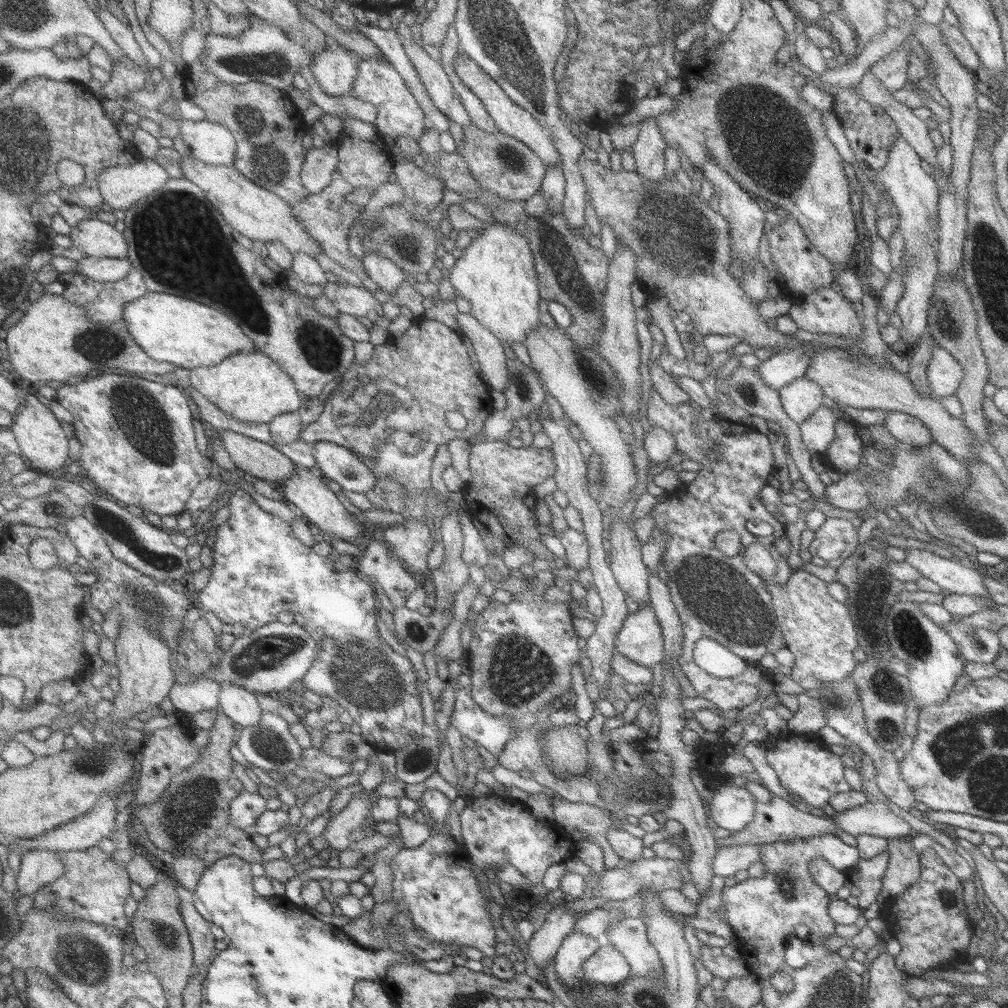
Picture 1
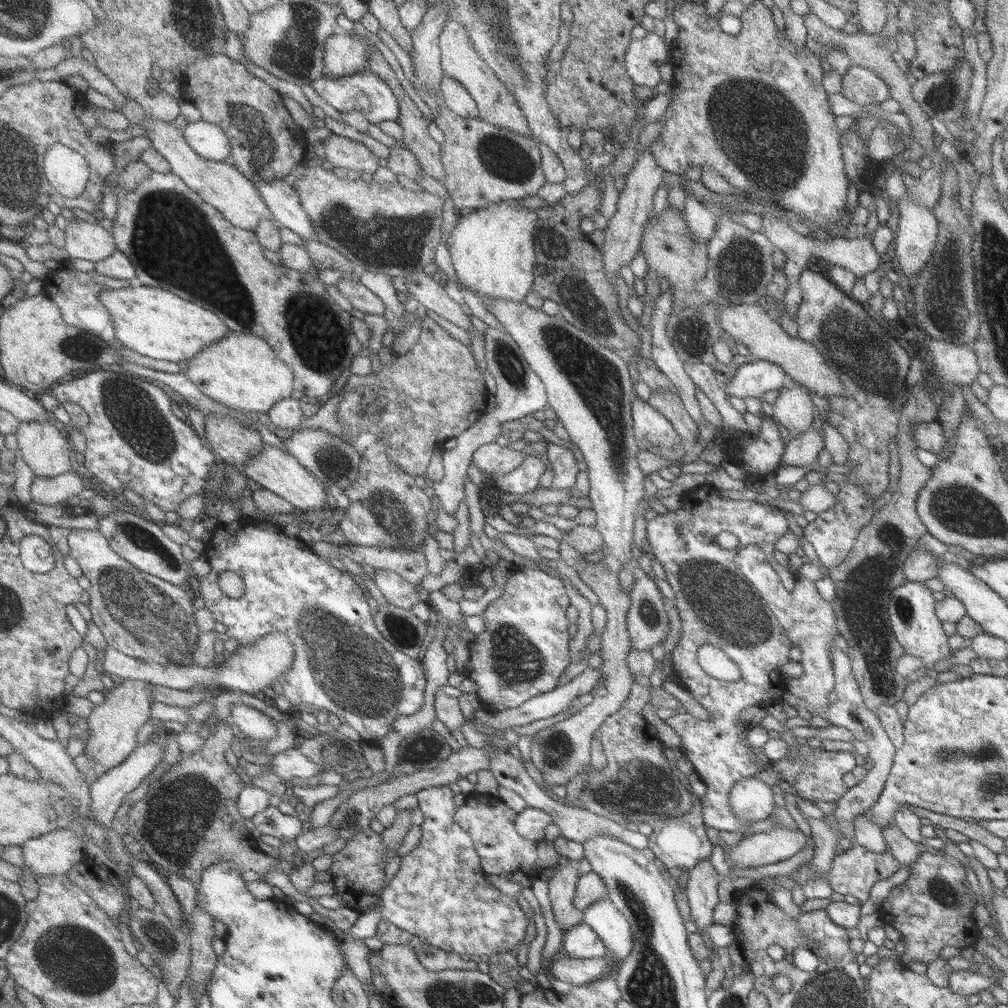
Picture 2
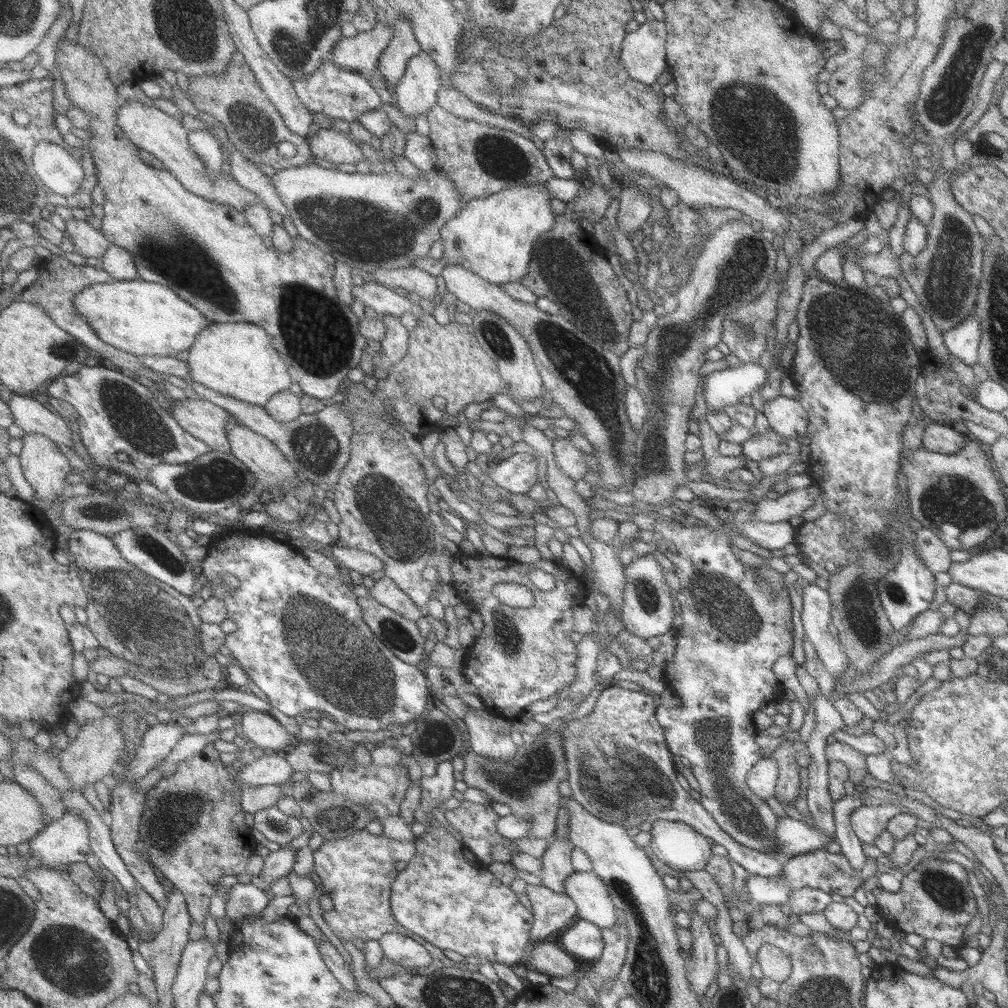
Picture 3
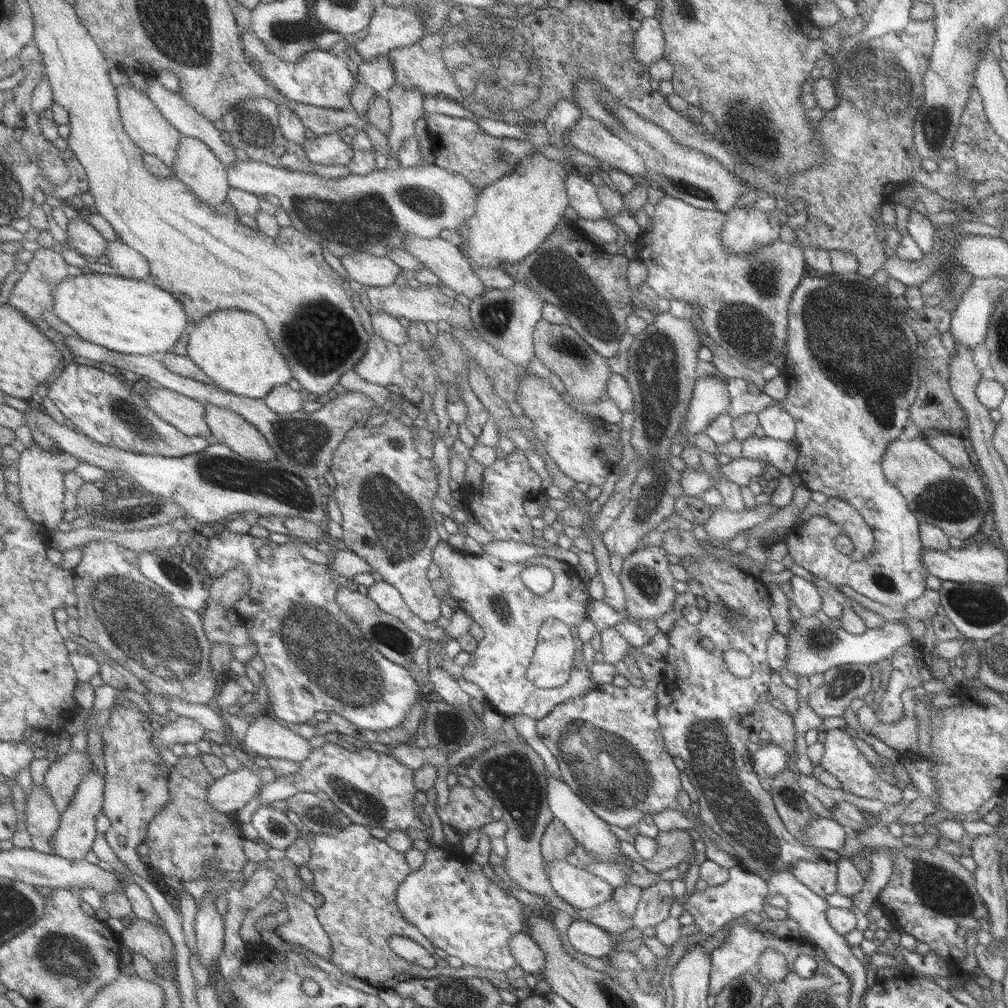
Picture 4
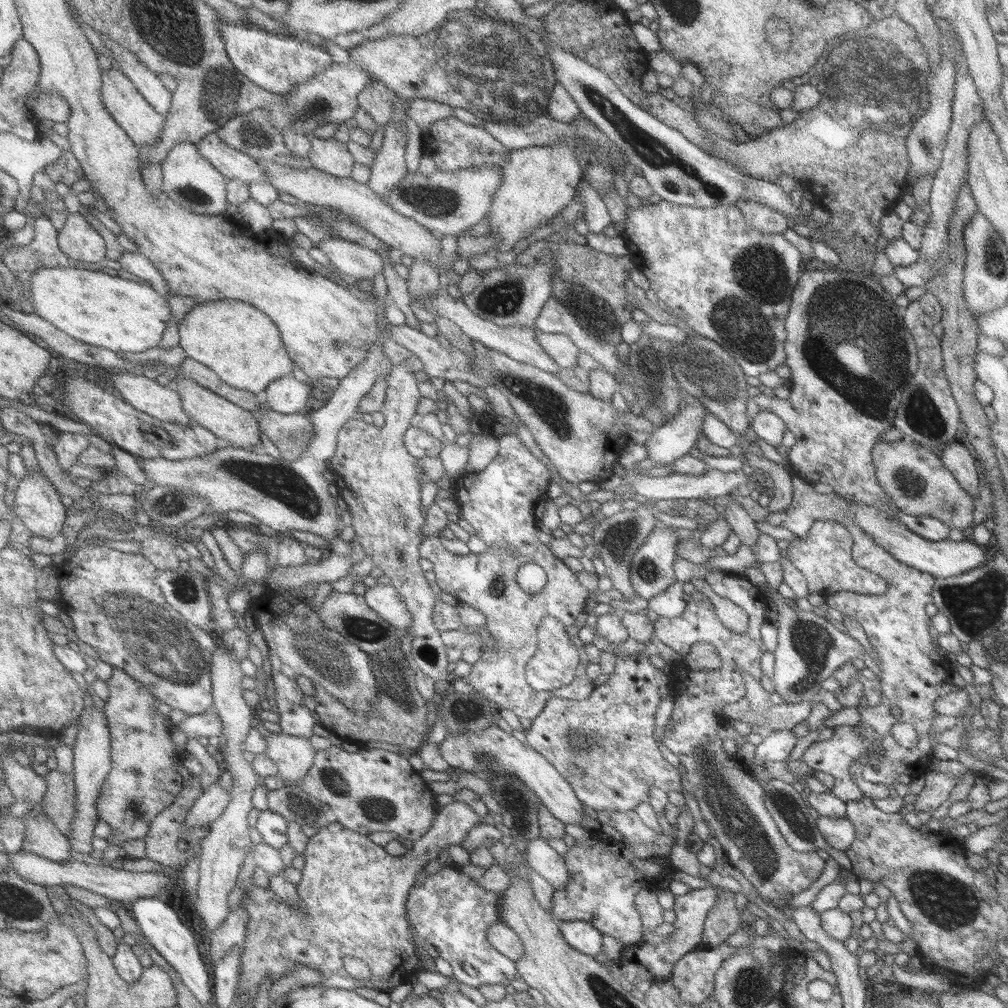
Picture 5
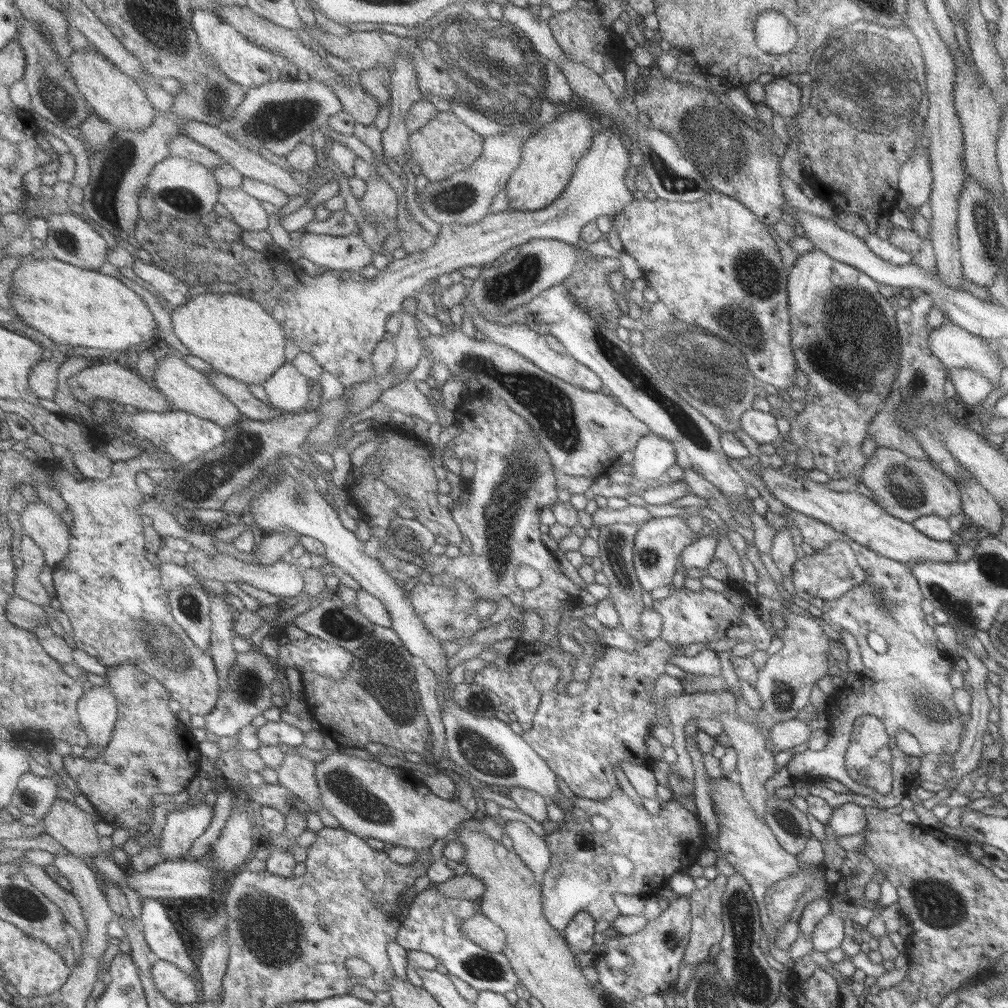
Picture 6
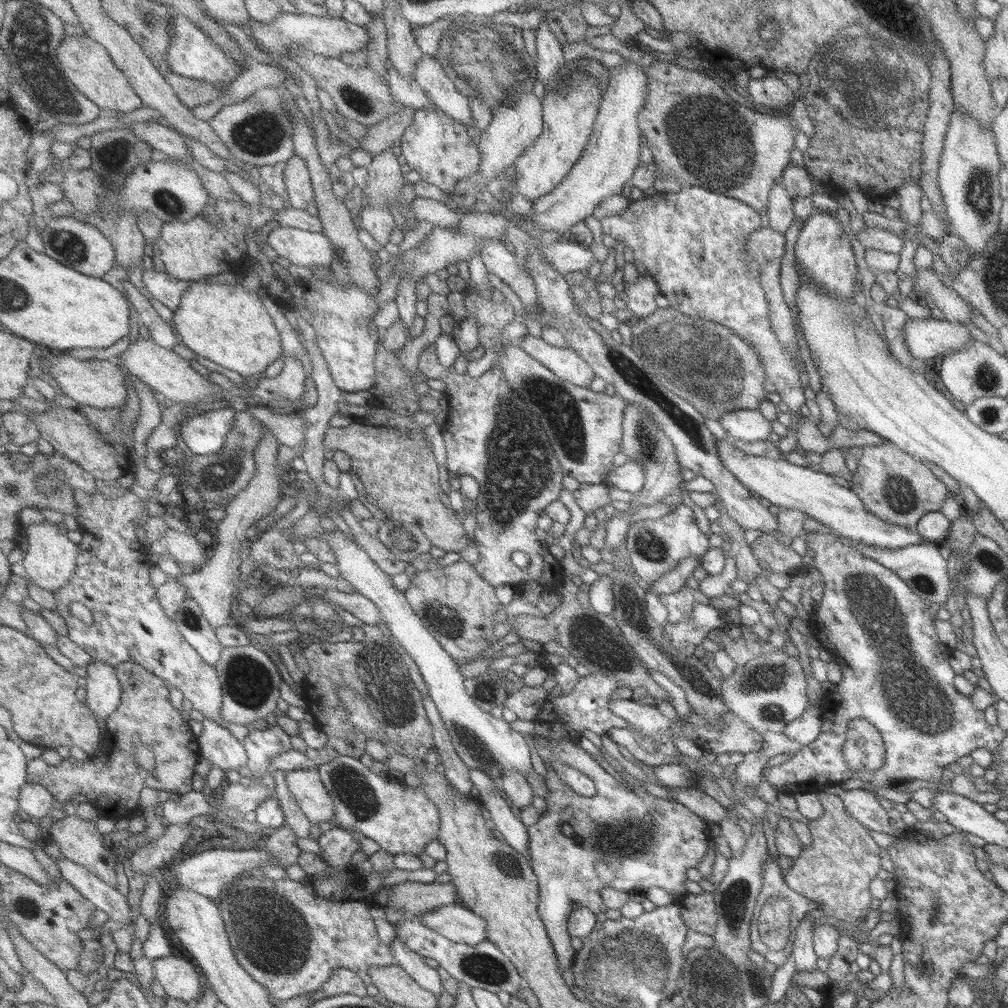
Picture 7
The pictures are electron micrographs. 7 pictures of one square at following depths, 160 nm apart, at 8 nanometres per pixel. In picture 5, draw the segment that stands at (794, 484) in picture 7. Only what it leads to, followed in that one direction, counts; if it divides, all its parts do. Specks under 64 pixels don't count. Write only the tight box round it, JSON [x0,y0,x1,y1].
[848,502,988,578]

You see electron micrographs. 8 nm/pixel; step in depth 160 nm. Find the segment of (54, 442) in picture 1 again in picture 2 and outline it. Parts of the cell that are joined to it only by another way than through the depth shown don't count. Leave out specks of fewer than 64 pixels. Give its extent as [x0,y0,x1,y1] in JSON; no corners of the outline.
[16,421,72,478]

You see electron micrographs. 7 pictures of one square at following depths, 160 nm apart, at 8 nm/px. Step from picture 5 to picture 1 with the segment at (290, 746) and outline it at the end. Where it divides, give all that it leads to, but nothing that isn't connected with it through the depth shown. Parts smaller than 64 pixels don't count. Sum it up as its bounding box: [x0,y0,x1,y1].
[219,680,263,728]

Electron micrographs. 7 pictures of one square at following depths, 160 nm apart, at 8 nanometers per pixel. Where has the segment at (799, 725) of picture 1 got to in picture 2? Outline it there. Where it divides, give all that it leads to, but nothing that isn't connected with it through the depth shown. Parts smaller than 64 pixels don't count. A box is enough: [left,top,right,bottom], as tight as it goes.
[776,646,895,842]

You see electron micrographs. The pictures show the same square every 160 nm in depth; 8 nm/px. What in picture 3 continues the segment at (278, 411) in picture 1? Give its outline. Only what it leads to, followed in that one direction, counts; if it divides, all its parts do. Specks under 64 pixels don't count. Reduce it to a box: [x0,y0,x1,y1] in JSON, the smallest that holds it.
[188,322,294,406]

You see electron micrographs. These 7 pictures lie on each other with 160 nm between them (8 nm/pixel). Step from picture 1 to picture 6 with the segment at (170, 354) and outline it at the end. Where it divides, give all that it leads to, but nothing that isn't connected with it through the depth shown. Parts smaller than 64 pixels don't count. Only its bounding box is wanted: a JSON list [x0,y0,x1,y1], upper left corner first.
[7,257,157,351]

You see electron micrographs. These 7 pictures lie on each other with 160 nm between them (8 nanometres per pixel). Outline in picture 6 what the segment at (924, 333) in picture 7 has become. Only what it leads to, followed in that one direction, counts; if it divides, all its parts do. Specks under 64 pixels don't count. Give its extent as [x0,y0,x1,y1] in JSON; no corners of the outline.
[927,321,1003,389]

